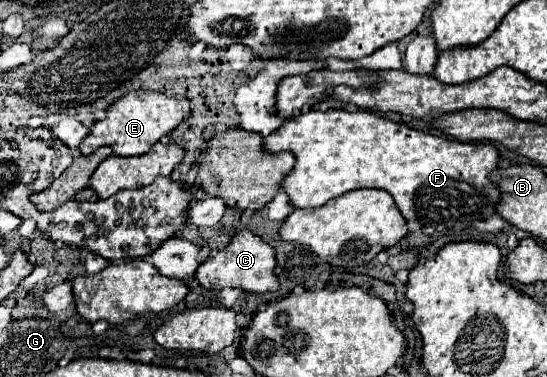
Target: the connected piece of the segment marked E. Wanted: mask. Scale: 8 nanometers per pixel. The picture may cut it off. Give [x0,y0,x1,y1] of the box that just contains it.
[78,91,190,157]

